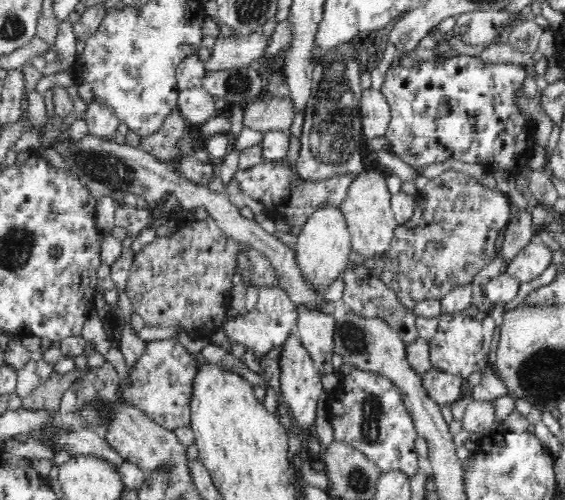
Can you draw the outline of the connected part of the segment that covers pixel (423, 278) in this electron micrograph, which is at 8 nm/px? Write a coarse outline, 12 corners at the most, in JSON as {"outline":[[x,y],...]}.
{"outline":[[446,170],[374,270],[407,308],[498,255],[510,201]]}

